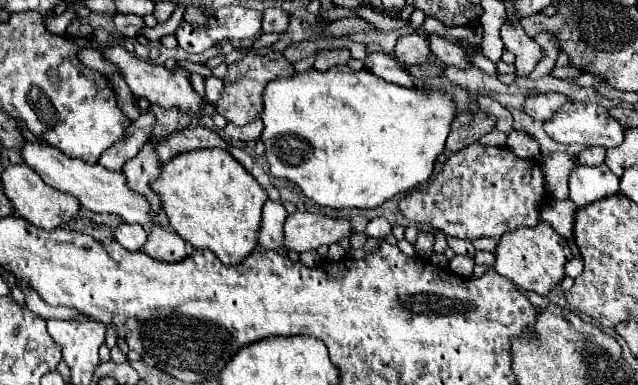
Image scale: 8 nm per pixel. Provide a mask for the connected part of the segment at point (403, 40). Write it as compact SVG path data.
M418 33L400 37L398 43L396 43L396 47L394 47L394 59L400 65L404 65L404 67L426 63L428 55L430 55L428 41L422 35L418 35Z

